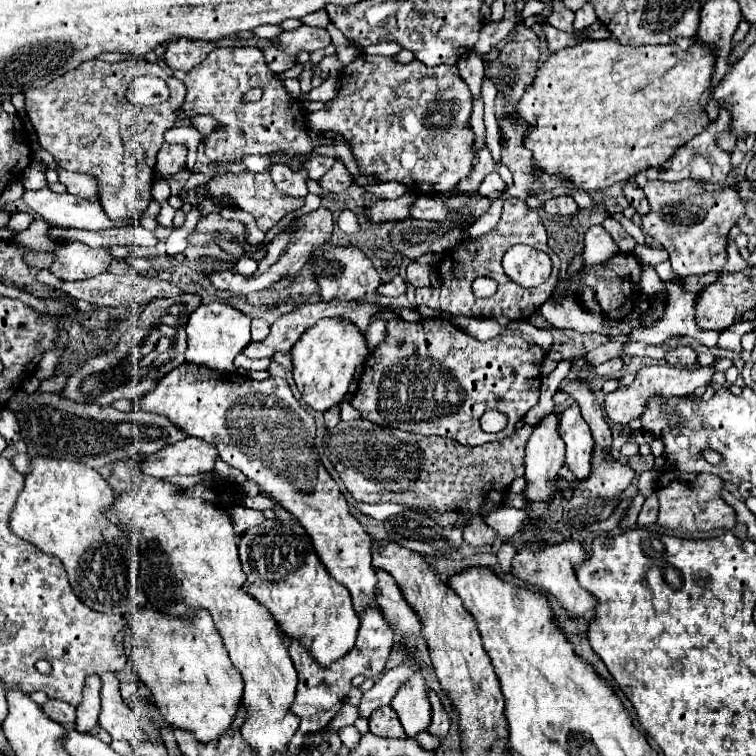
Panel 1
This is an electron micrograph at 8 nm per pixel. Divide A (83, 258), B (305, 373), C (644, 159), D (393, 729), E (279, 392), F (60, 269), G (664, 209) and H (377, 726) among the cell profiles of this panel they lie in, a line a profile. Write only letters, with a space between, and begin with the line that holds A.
A F
B
C
D H
E
G

